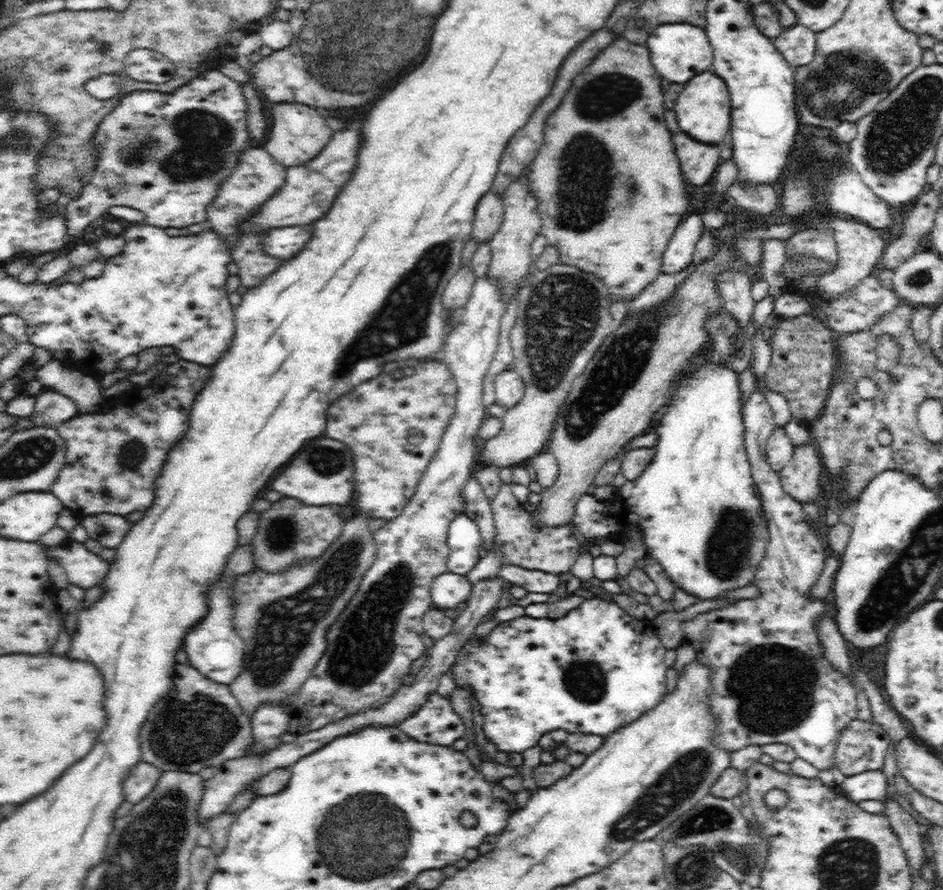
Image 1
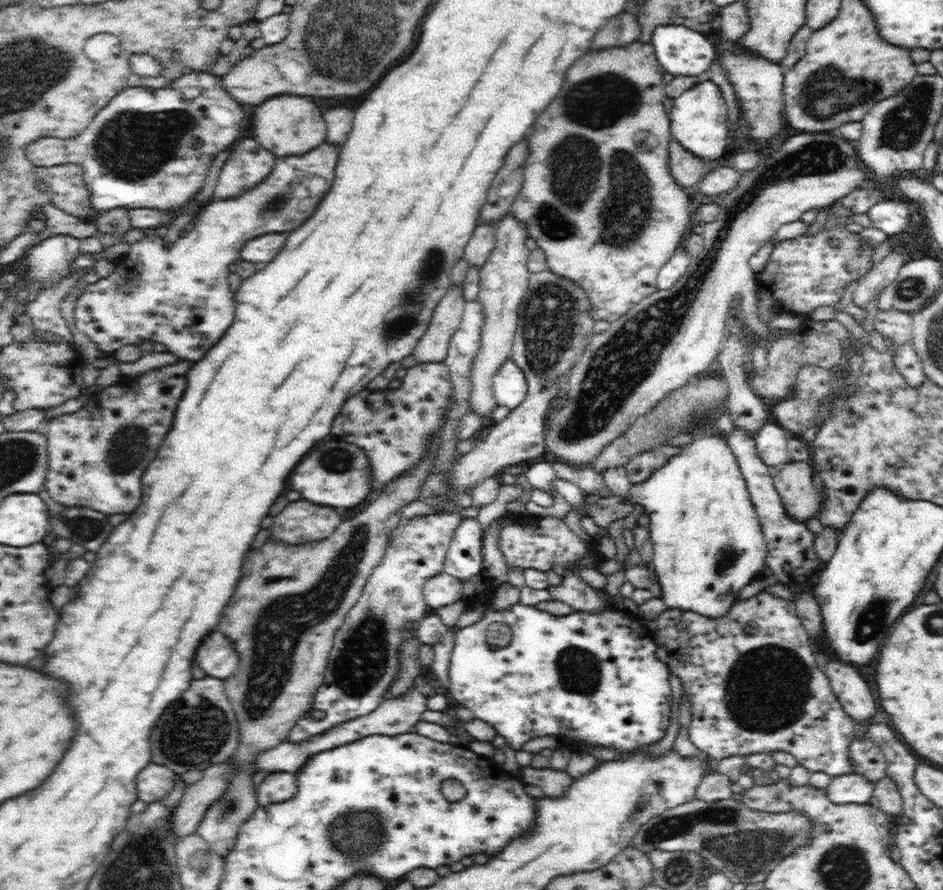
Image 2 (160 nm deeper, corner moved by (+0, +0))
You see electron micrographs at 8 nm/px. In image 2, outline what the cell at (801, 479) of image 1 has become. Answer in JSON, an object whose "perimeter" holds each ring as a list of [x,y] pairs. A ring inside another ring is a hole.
{"perimeter":[[[810,460],[786,462],[778,469],[774,470],[774,487],[782,499],[783,509],[788,513],[788,516],[800,522],[814,518],[818,515],[819,509],[821,508],[823,498],[822,495],[816,491],[816,486],[814,486],[812,480],[813,471]]]}

